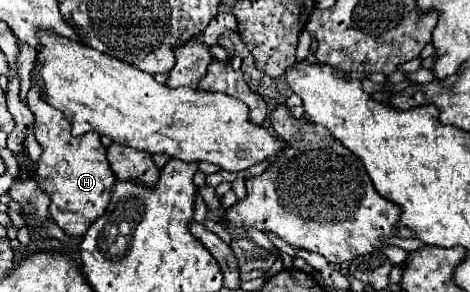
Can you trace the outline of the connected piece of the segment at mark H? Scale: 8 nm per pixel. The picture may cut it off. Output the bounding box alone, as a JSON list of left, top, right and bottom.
[27,79,115,237]

